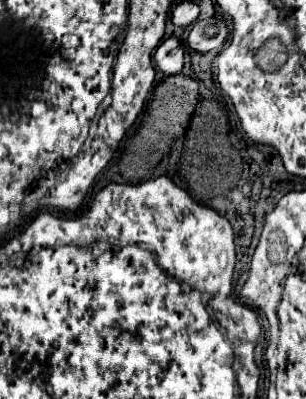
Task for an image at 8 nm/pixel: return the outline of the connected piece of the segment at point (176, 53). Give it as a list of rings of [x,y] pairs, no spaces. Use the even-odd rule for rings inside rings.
[[[167,37],[155,51],[153,55],[157,67],[165,75],[175,75],[183,69],[185,65],[185,49],[177,37]]]

